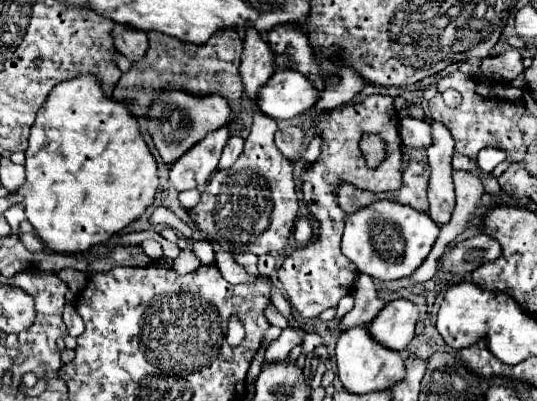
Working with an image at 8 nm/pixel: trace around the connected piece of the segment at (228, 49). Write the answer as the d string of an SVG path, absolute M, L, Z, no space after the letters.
M235 28L217 30L205 44L191 44L181 42L173 36L161 32L149 32L149 50L145 58L131 64L131 68L121 76L117 82L113 96L117 100L129 100L133 104L133 114L139 118L147 118L151 110L151 100L163 94L167 84L181 86L185 92L203 98L211 94L221 94L231 104L231 120L239 120L241 116L241 98L243 98L243 84L239 82L239 56L243 50L243 40Z

